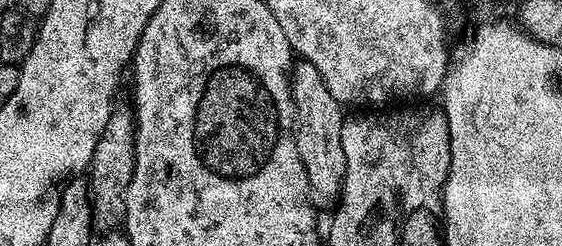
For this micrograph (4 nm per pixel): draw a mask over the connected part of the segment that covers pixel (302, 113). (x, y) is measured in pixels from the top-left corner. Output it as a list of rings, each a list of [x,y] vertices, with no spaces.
[[[297,60],[292,67],[290,84],[296,146],[306,171],[308,197],[317,210],[331,210],[339,202],[346,175],[346,155],[342,151],[342,127],[346,113],[340,101],[330,95],[326,83],[322,83],[322,75],[318,75],[318,67],[314,67],[314,63]]]

